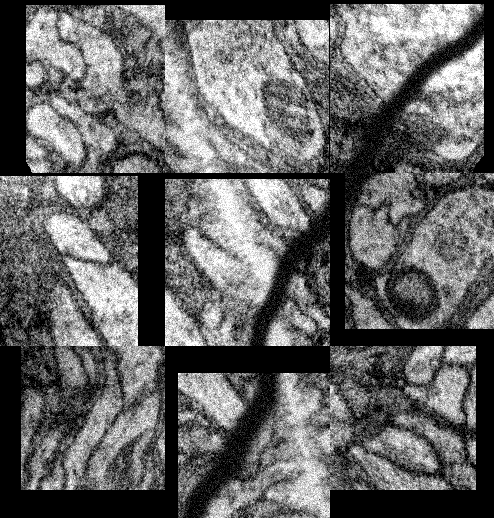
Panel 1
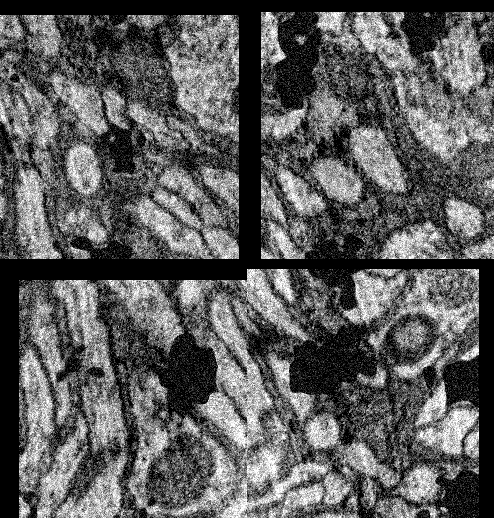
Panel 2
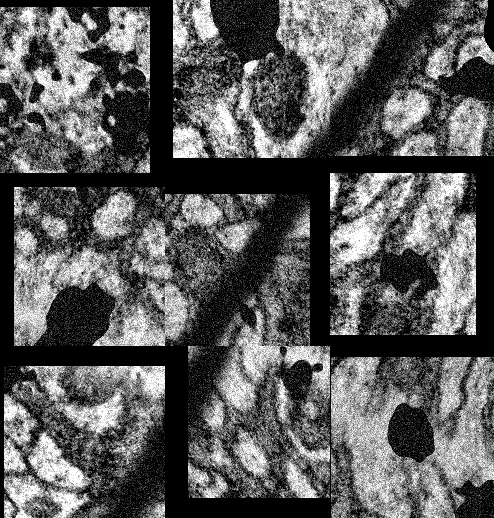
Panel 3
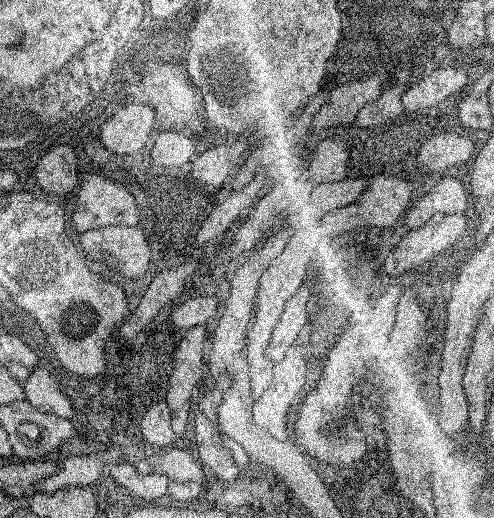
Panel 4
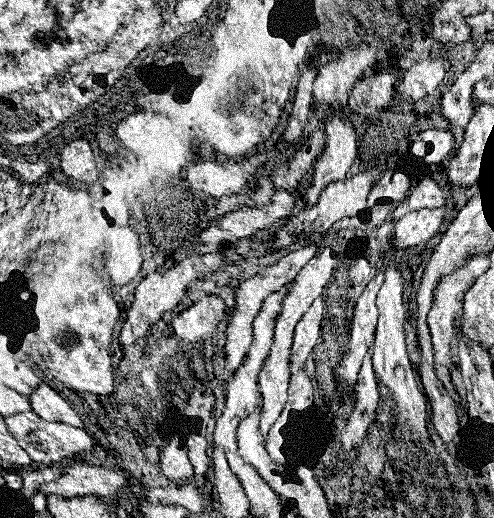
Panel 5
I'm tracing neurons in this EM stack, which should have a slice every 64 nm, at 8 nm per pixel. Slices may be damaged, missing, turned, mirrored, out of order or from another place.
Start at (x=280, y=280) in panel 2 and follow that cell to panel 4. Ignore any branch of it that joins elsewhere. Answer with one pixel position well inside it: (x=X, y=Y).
(x=215, y=224)

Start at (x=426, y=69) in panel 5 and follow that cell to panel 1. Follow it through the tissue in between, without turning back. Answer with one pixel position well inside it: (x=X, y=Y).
(x=146, y=118)

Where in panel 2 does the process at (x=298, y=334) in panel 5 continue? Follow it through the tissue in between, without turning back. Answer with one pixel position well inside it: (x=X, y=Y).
(x=239, y=385)

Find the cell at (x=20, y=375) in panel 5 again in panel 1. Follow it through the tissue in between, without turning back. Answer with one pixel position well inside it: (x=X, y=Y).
(x=490, y=322)

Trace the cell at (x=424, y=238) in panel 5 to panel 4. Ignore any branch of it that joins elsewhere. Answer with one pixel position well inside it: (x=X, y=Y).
(x=415, y=248)

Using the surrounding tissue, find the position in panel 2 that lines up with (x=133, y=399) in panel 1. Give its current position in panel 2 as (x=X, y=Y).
(x=104, y=430)

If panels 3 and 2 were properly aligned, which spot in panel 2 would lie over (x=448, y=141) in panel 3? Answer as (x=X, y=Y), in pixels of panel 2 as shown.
(x=42, y=205)

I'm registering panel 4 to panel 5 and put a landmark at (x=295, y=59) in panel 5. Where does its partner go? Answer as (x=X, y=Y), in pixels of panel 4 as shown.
(x=307, y=81)

